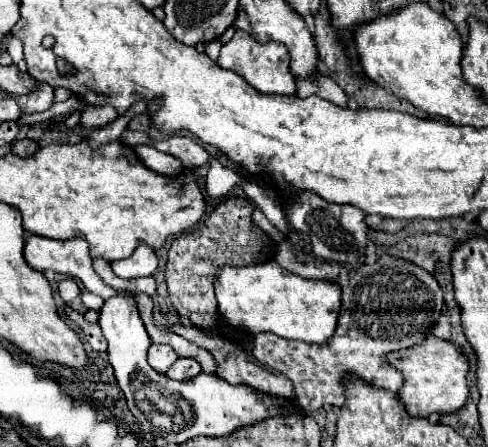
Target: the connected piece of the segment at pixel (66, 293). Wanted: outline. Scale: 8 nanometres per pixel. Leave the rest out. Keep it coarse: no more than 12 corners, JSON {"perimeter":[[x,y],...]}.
{"perimeter":[[62,280],[58,292],[70,304],[80,288],[74,280]]}

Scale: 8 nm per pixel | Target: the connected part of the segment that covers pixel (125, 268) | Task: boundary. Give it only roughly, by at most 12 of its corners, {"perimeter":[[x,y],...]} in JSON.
{"perimeter":[[140,242],[132,256],[110,266],[116,276],[152,276],[158,256]]}

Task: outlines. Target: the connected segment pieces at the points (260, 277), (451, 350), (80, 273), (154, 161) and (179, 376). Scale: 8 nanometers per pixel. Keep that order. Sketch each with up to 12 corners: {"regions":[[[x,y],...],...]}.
{"regions":[[[276,260],[224,266],[220,320],[324,344],[340,288]],[[428,336],[386,356],[404,376],[410,416],[446,414],[468,400],[468,360]],[[28,236],[34,270],[80,280],[104,300],[116,294],[92,270],[84,238]],[[148,144],[134,148],[150,170],[176,176],[182,162]],[[178,358],[166,376],[190,380],[202,372],[194,358]]]}

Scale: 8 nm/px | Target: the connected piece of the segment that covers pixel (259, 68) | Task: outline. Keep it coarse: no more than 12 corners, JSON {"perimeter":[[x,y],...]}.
{"perimeter":[[242,30],[216,60],[264,94],[292,96],[296,80],[280,42]]}

